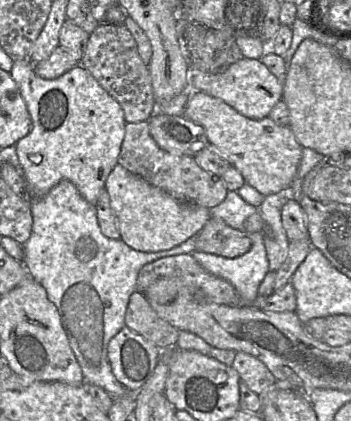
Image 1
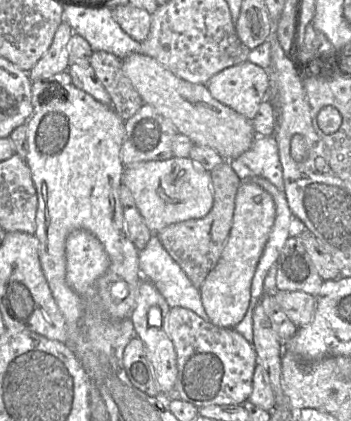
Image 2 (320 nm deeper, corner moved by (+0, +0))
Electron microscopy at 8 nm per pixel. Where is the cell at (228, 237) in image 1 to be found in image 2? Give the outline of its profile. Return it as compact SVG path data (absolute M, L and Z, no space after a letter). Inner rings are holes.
M224 160L211 172L213 207L200 219L171 224L156 235L170 256L179 264L192 284L200 289L210 271L218 262L233 223L235 198L242 180L234 172L230 161Z

